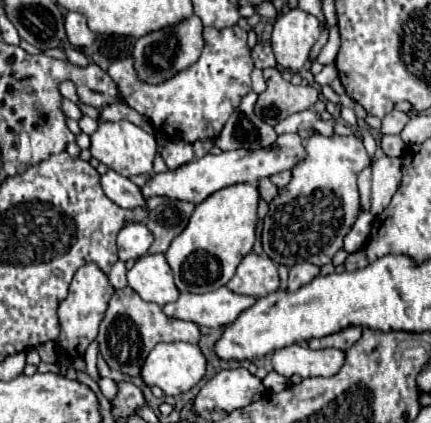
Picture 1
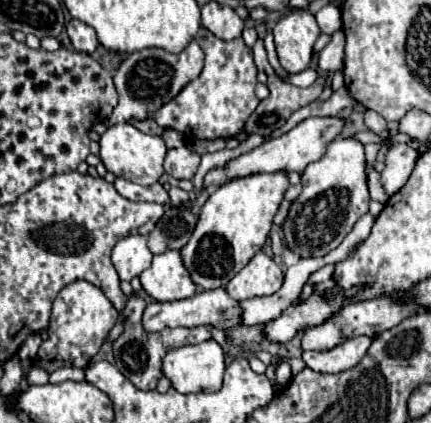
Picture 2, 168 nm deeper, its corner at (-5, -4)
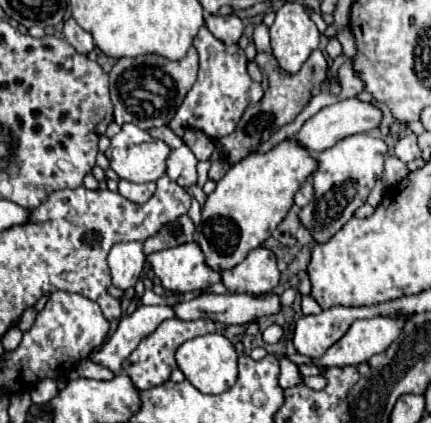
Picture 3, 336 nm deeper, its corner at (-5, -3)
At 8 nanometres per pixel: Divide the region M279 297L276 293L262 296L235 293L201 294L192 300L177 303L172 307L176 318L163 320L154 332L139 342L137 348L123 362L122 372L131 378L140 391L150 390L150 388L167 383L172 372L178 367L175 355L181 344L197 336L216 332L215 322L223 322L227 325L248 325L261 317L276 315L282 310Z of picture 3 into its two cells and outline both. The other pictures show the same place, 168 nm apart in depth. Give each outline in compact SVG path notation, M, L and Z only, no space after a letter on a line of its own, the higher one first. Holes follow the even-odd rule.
M270 293L262 296L247 294L201 294L192 300L173 306L178 320L191 321L209 318L227 325L248 323L276 315L282 310L279 295Z
M176 317L163 320L154 332L151 332L149 336L145 336L139 342L137 348L131 352L131 355L125 359L125 362L122 364L122 372L125 372L131 378L133 384L140 391L150 390L150 388L167 383L170 380L172 372L178 367L175 355L179 346L187 342L187 340L197 338L197 336L216 332L215 326L216 323L214 320L209 320L209 318L183 321L178 320Z

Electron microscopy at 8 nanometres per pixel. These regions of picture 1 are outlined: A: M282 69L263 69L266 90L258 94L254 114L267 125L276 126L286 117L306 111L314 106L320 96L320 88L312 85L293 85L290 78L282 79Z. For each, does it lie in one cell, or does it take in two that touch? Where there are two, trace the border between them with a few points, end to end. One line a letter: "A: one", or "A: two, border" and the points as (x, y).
A: one

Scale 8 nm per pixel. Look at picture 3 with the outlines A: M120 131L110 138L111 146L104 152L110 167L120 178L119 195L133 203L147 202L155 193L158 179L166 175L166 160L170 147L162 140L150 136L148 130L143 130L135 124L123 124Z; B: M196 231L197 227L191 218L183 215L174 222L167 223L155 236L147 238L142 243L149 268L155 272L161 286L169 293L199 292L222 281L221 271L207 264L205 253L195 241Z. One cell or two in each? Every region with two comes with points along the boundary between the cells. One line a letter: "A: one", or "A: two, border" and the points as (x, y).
A: two, border (120, 179), (128, 179), (135, 182), (156, 182)
B: two, border (194, 240), (154, 251), (147, 258)

